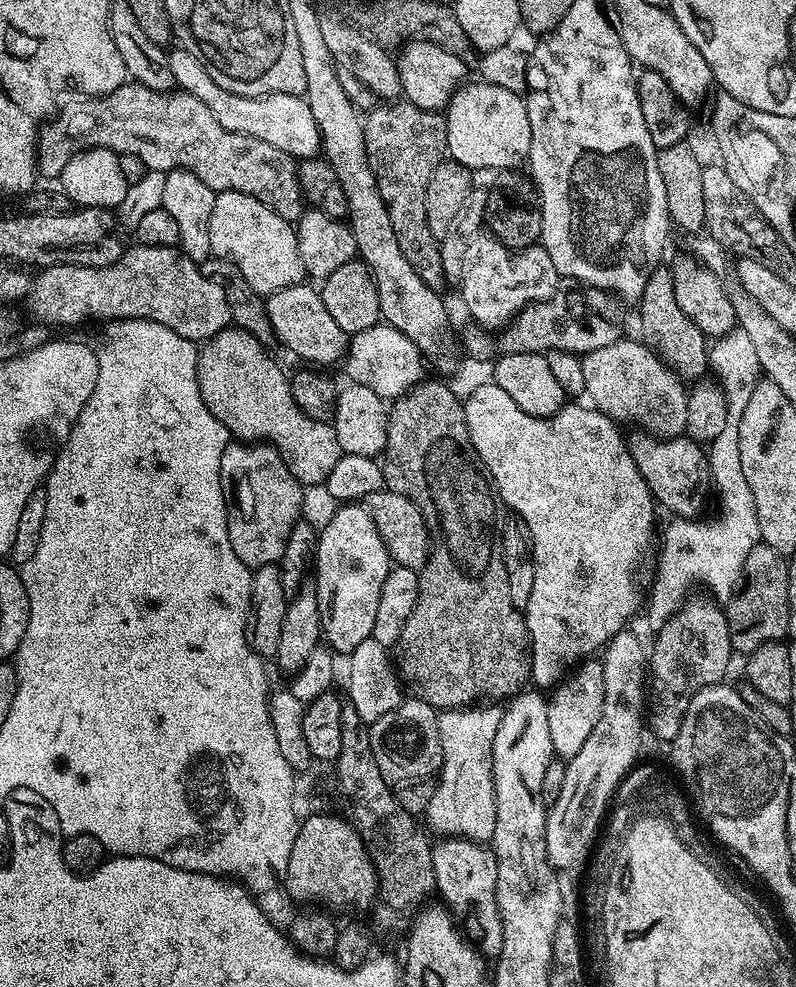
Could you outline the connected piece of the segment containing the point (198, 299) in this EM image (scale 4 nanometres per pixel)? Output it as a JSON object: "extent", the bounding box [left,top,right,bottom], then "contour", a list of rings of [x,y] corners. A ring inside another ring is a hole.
{"extent":[26,246,233,342],"contour":[[[162,246],[125,247],[123,254],[110,266],[87,268],[77,264],[49,264],[39,269],[40,277],[31,281],[26,305],[36,320],[44,324],[80,324],[83,320],[123,322],[126,320],[149,320],[158,322],[184,340],[203,342],[216,336],[233,323],[232,307],[226,302],[224,285],[219,279],[204,276],[200,265],[195,264],[179,247]]]}

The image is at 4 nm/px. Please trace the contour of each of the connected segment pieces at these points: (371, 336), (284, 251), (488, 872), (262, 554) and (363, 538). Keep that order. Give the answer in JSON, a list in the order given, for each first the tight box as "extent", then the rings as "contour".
[{"extent":[346,322,425,402],"contour":[[[381,322],[351,337],[346,353],[347,379],[354,384],[370,386],[370,390],[374,390],[374,394],[378,394],[386,402],[395,402],[425,379],[424,360],[425,353],[420,351],[417,344],[410,342],[406,334]]]},{"extent":[210,193,306,298],"contour":[[[216,193],[214,211],[210,213],[210,246],[213,257],[238,266],[242,278],[265,298],[301,283],[306,276],[298,254],[295,227],[250,194]]]},{"extent":[432,838,502,957],"contour":[[[444,838],[432,844],[432,865],[436,875],[436,892],[445,900],[441,901],[450,906],[468,943],[475,947],[481,957],[499,956],[502,950],[502,918],[496,901],[496,853],[480,842]]]},{"extent":[220,442,305,570],"contour":[[[229,442],[222,454],[220,481],[224,501],[228,503],[228,533],[234,554],[238,554],[244,565],[253,570],[267,564],[279,565],[291,531],[302,520],[300,507],[304,504],[305,489],[300,481],[290,474],[286,462],[276,449],[262,442]]]},{"extent":[314,502,390,654],"contour":[[[348,502],[340,508],[328,520],[328,525],[319,529],[316,555],[314,561],[314,573],[316,581],[314,587],[316,595],[321,598],[332,596],[332,601],[326,604],[326,619],[322,624],[322,636],[327,647],[333,653],[349,654],[356,646],[372,638],[374,630],[374,617],[378,610],[378,598],[382,594],[382,582],[386,582],[386,574],[390,567],[388,551],[370,518],[363,503]]]}]

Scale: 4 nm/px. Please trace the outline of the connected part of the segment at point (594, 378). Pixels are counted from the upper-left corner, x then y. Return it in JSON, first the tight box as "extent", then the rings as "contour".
{"extent":[583,338,688,438],"contour":[[[621,338],[610,342],[610,346],[602,346],[602,350],[583,353],[584,390],[587,399],[592,399],[591,407],[615,420],[617,425],[637,424],[640,430],[655,438],[685,435],[688,405],[685,381],[675,374],[668,374],[663,380],[656,372],[665,371],[664,363],[647,344],[636,340]]]}

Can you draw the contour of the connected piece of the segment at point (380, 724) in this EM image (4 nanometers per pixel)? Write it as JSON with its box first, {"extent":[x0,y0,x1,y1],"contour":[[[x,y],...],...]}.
{"extent":[370,698,443,786],"contour":[[[408,698],[396,709],[382,714],[370,724],[370,746],[374,750],[374,762],[378,762],[378,770],[382,770],[382,778],[392,786],[403,786],[417,780],[427,780],[439,773],[443,764],[442,738],[438,734],[438,712],[431,708],[425,700]]]}

